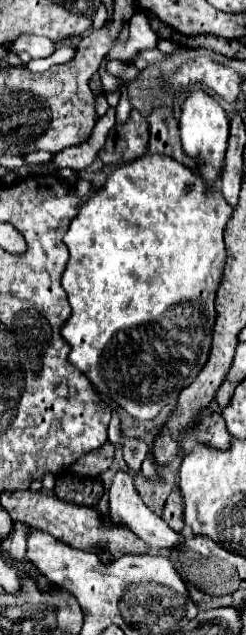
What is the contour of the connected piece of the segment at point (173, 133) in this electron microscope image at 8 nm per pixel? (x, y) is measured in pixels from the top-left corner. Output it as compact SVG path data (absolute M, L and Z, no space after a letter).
M155 107L151 111L149 131L151 131L151 139L149 139L149 145L147 145L149 153L169 155L175 161L187 165L193 173L199 173L199 165L197 165L195 157L189 157L181 147L177 119L173 117L173 111L169 107Z

